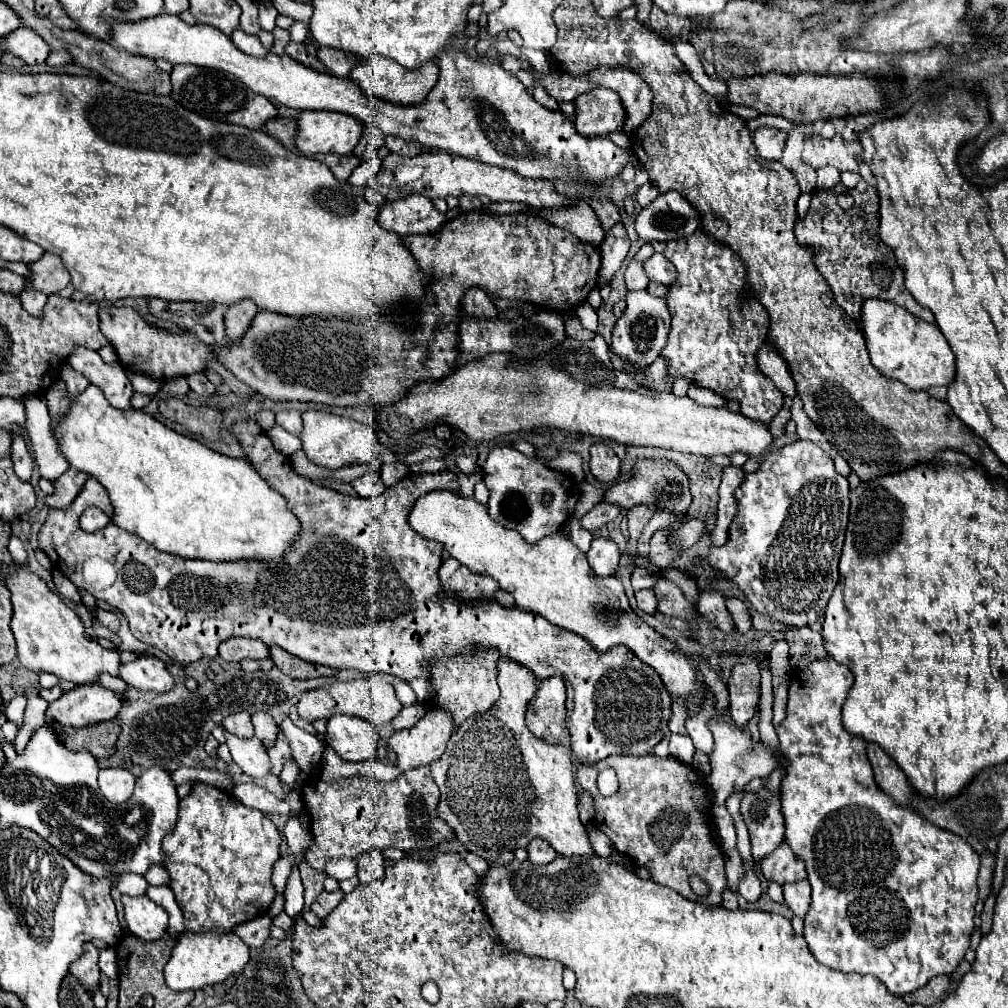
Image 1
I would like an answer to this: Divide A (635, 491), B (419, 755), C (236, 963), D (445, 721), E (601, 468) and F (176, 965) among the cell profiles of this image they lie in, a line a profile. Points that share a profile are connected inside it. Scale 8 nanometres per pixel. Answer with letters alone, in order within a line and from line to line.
A
B D
C F
E

